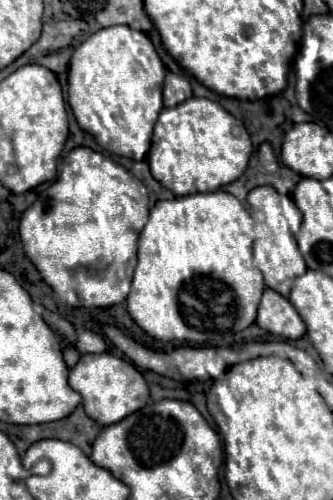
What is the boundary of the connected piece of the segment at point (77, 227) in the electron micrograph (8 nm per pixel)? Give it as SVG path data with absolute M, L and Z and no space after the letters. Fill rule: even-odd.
M76 147L62 159L60 177L24 211L20 219L20 237L28 259L36 265L42 279L60 301L72 307L110 307L122 303L130 293L138 235L148 215L148 191L140 179L110 157L90 147Z

